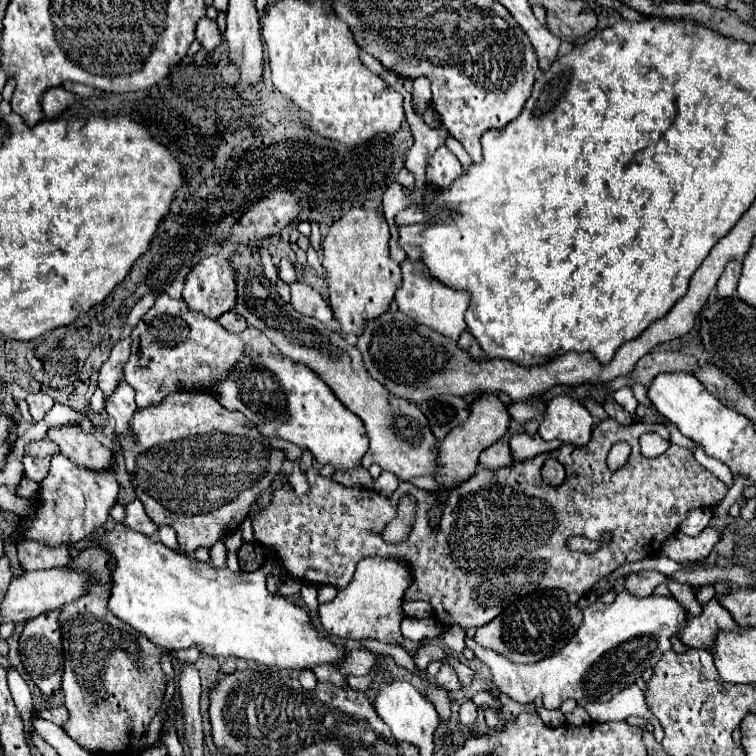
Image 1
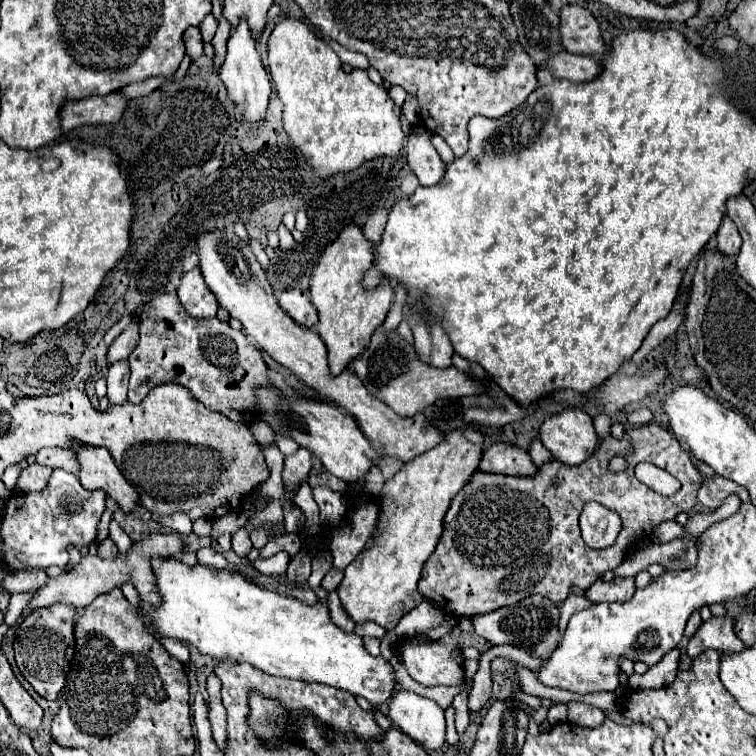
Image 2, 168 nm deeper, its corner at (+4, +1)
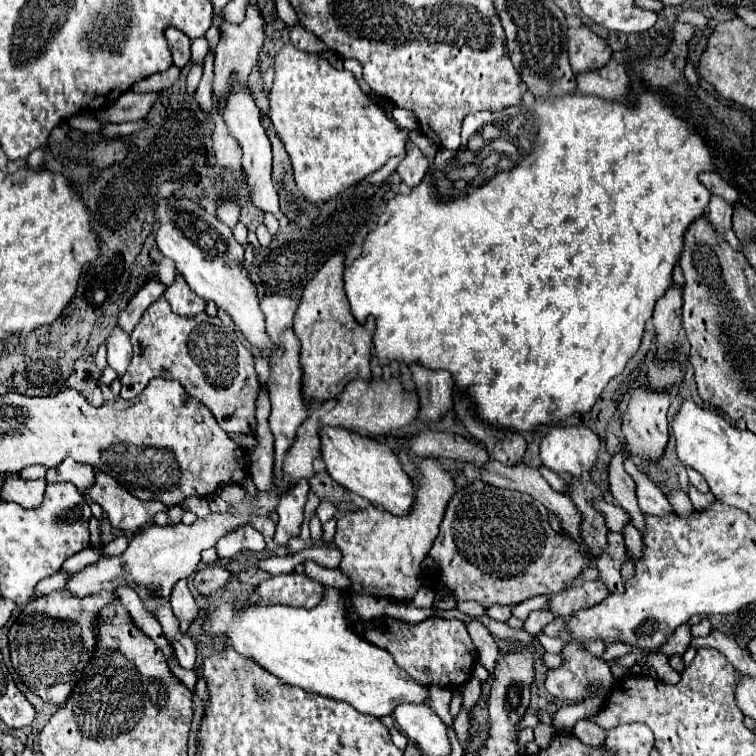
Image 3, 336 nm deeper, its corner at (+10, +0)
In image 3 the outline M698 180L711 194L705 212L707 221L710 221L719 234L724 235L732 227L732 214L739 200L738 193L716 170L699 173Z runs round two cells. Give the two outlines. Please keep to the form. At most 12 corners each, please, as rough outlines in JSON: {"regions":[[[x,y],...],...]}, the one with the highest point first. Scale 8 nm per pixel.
{"regions":[[[716,170],[699,173],[710,194],[737,205],[736,189]],[[711,194],[705,214],[719,234],[732,227],[734,206]]]}

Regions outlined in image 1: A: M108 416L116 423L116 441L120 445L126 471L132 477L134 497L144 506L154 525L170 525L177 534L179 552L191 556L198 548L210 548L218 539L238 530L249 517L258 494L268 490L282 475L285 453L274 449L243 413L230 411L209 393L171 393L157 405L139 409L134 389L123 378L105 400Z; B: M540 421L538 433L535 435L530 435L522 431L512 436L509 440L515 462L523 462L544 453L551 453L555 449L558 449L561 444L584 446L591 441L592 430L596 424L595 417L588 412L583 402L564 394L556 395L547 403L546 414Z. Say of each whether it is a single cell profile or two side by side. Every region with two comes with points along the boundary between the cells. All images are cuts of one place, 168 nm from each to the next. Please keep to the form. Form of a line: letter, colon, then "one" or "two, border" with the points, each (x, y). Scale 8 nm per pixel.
A: two, border (137, 408), (128, 421), (130, 433), (128, 435), (116, 434)
B: two, border (537, 433), (545, 440), (557, 439), (561, 443)

